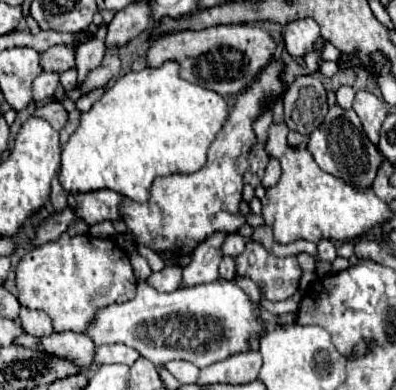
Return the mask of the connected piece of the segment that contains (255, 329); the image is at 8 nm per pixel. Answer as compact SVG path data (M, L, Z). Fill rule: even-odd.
M217 280L191 288L161 294L147 282L139 282L139 292L125 304L111 304L97 312L93 326L85 332L95 344L127 344L155 366L169 360L185 360L197 368L211 366L227 356L251 350L249 338L265 332L257 304L231 280Z

